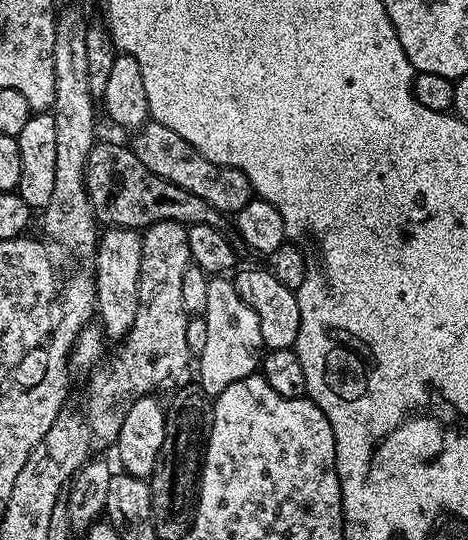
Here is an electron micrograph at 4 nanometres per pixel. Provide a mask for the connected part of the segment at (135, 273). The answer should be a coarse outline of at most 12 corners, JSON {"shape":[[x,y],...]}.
{"shape":[[107,228],[93,259],[108,339],[137,318],[143,235]]}

